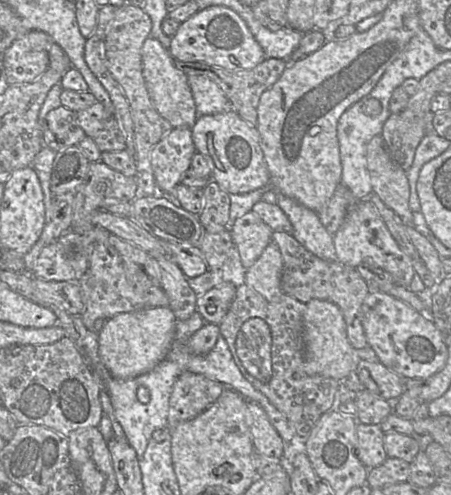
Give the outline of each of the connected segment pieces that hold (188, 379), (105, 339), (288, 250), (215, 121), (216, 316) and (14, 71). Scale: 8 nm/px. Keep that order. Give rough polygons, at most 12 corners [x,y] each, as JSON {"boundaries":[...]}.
{"boundaries":[[[185,371],[169,399],[168,428],[212,406],[227,387]],[[168,307],[104,321],[99,355],[130,379],[167,355],[177,320]],[[273,231],[283,292],[336,304],[354,349],[368,343],[361,307],[371,292],[356,267],[321,259]],[[232,110],[191,132],[211,178],[229,194],[269,185],[255,125]],[[223,283],[197,298],[196,312],[219,326],[235,297]],[[30,30],[2,54],[10,85],[31,83],[47,71],[55,43]]]}

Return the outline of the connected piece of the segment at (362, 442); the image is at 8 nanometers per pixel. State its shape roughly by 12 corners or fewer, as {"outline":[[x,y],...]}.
{"outline":[[358,423],[357,457],[367,468],[388,455],[380,425]]}

